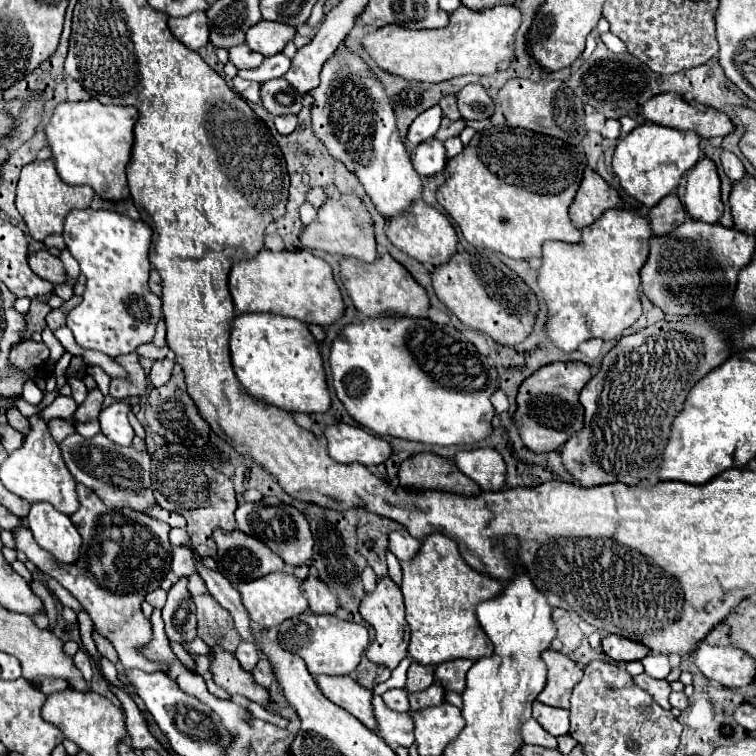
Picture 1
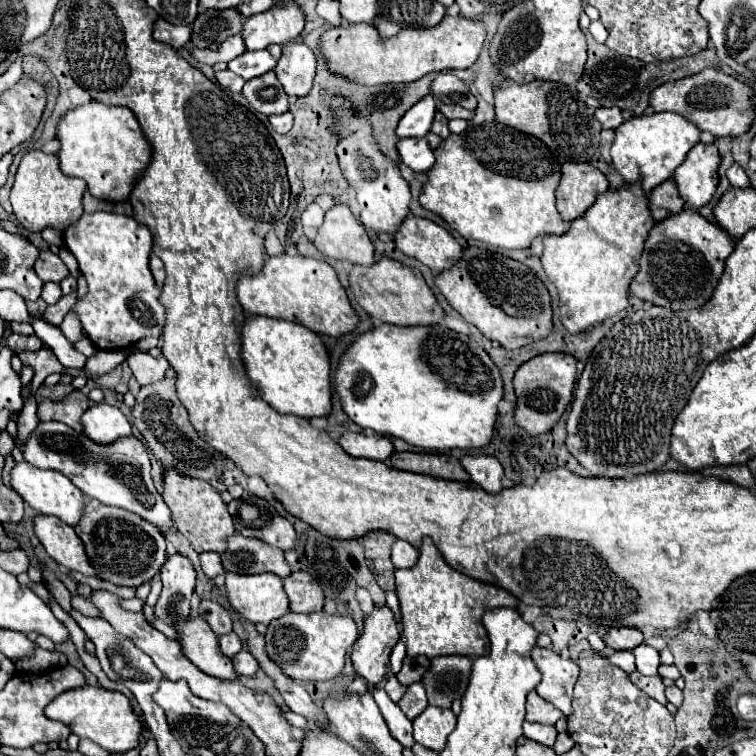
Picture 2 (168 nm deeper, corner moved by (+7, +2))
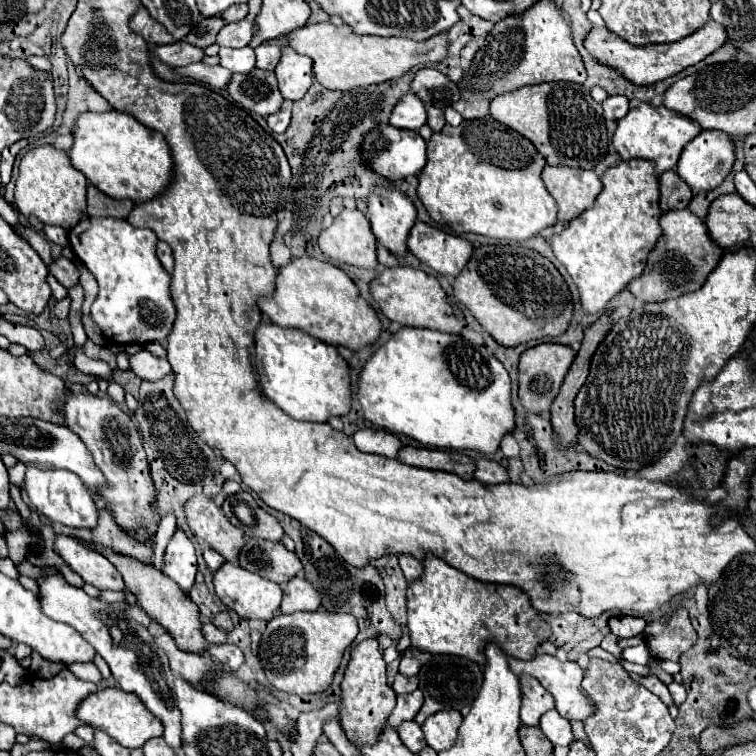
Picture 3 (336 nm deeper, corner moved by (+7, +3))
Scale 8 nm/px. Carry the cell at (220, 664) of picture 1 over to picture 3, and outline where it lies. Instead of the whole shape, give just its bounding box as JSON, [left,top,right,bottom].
[83,542,209,652]

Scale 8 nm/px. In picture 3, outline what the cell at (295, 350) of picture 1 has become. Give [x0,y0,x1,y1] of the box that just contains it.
[255,322,351,422]

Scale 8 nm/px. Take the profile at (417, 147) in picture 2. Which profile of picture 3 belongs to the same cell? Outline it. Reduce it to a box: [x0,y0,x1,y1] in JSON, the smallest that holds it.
[361,124,427,182]

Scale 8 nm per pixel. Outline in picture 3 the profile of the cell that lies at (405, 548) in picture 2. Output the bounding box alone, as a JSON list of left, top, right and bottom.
[399,556,423,584]

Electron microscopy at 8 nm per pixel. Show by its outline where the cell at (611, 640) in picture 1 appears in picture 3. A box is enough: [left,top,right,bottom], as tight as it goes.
[609,616,645,638]

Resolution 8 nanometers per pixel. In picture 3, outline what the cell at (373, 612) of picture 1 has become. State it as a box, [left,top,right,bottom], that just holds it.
[339,640,395,748]

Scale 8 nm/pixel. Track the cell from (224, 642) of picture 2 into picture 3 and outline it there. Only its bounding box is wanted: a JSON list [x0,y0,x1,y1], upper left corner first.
[201,622,227,644]

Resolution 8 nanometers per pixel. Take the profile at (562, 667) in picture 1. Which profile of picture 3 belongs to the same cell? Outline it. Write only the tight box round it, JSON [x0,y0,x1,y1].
[509,654,595,720]

